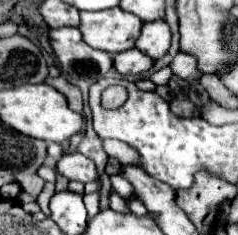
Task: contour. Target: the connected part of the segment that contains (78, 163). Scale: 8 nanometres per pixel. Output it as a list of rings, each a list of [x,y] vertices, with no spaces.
[[[73,152],[73,154],[63,154],[57,164],[55,164],[57,172],[61,176],[65,176],[67,180],[77,180],[77,182],[91,182],[97,180],[97,172],[95,172],[95,164],[93,160],[89,160],[87,156]]]

